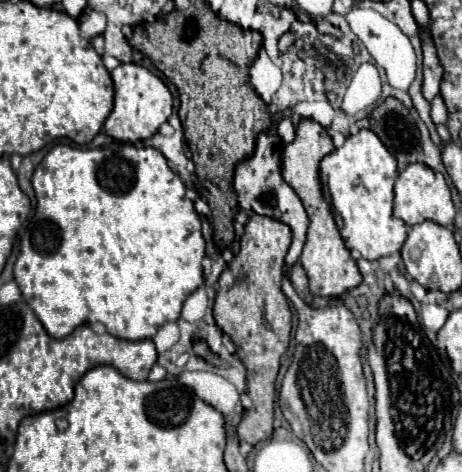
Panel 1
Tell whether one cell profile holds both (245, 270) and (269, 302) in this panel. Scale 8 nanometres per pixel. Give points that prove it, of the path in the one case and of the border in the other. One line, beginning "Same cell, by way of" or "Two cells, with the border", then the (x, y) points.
Same cell, by way of (270, 298)

